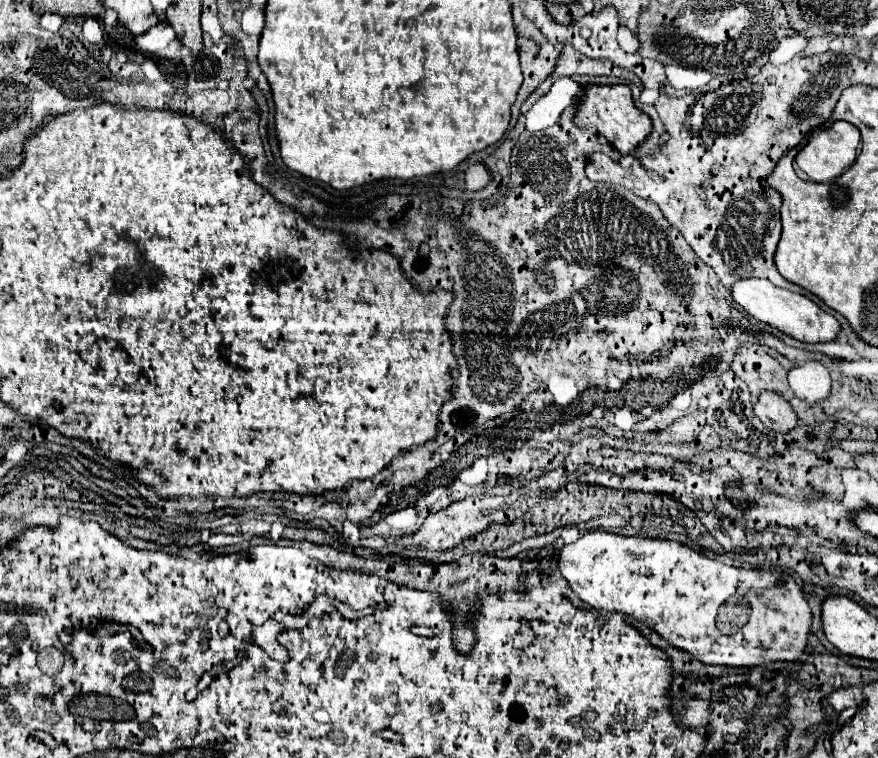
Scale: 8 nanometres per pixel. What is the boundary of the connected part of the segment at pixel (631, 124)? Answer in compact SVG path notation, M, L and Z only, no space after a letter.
M588 84L588 86L584 86L584 92L576 106L574 124L592 126L598 134L606 136L608 142L620 154L630 154L638 146L638 142L644 140L652 130L650 118L634 106L632 92L626 84L616 84L616 86L590 86Z

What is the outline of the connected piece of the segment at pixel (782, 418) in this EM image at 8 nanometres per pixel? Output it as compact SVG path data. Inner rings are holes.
M762 392L754 404L754 414L776 432L790 432L798 424L798 416L792 406L776 392Z

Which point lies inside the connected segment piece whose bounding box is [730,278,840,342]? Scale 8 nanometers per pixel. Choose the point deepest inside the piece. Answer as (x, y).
(792, 314)

